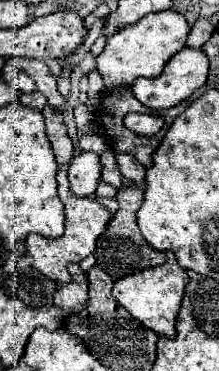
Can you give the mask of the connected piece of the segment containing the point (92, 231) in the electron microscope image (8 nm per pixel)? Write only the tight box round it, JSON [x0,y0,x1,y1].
[26,166,112,284]

